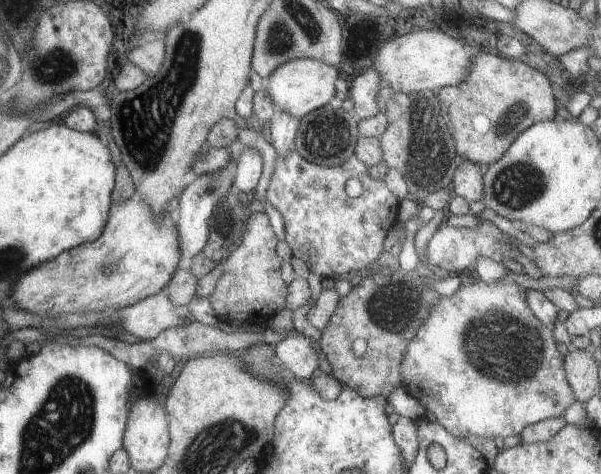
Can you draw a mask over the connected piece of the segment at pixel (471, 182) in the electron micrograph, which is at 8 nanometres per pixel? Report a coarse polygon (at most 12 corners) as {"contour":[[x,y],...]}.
{"contour":[[481,51],[436,95],[455,196],[484,197],[480,166],[554,120],[550,81]]}

